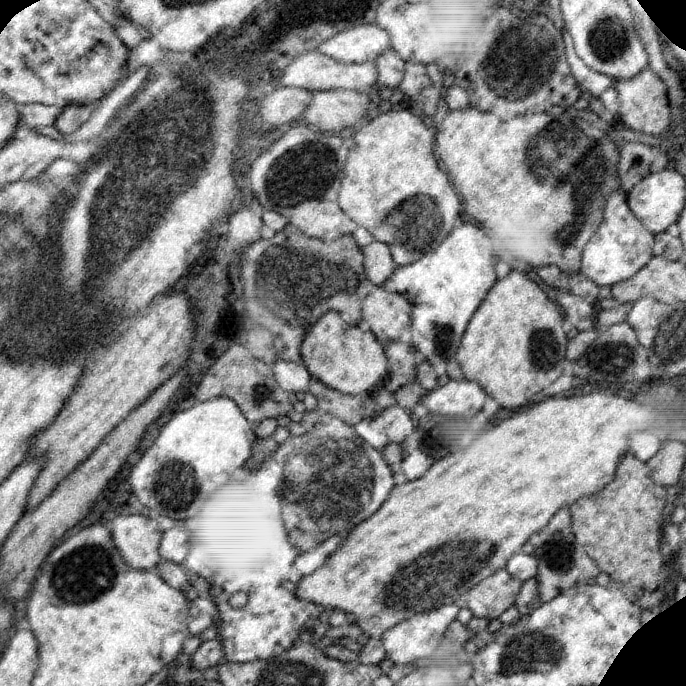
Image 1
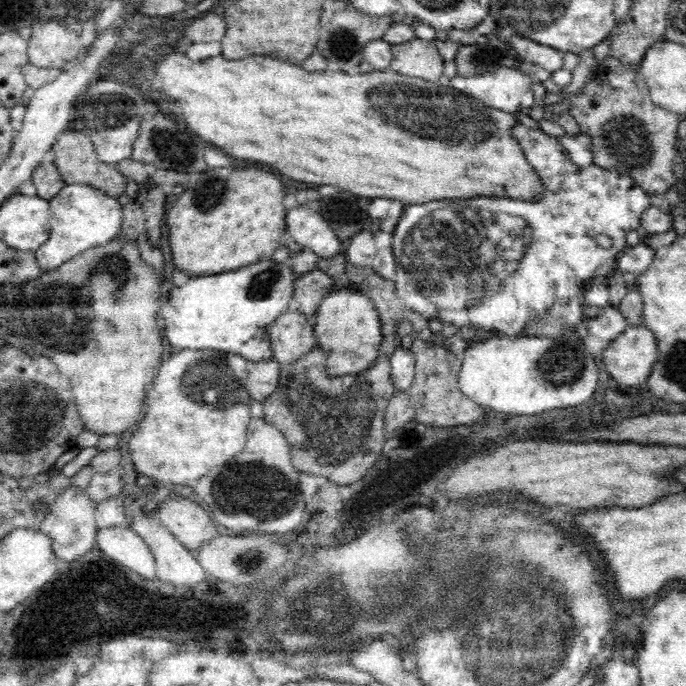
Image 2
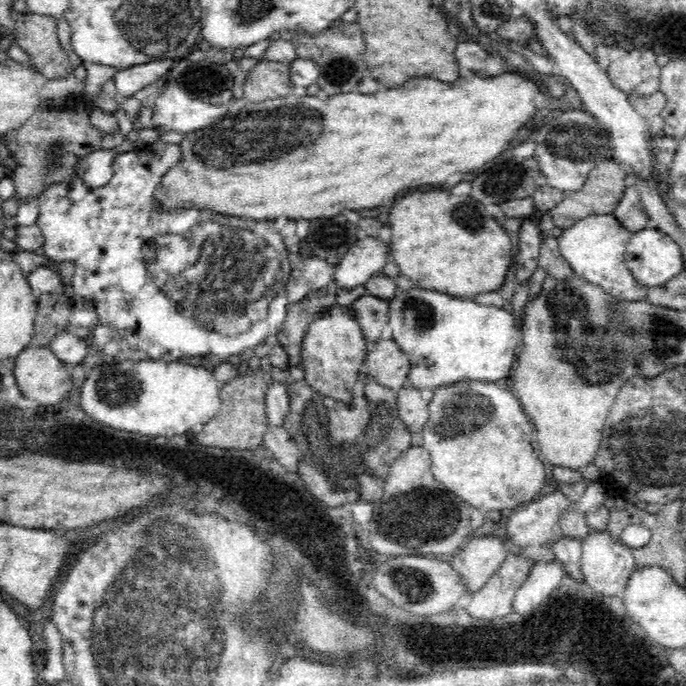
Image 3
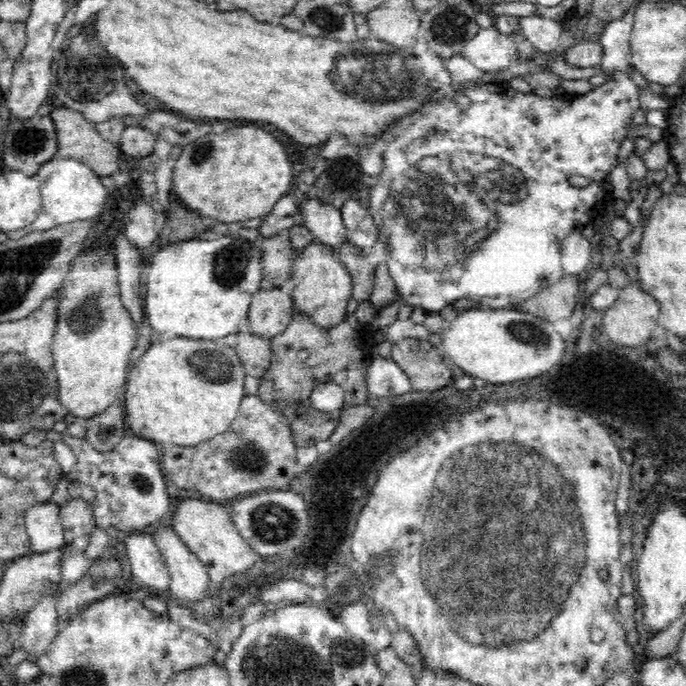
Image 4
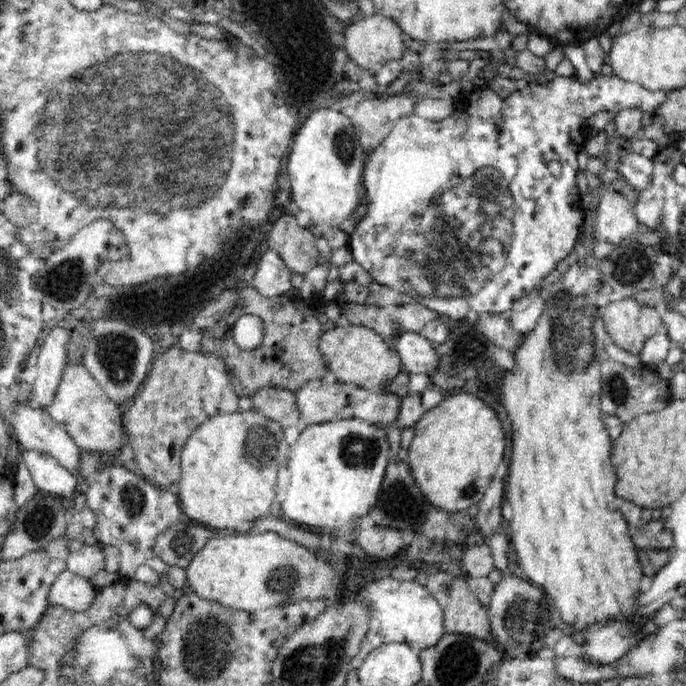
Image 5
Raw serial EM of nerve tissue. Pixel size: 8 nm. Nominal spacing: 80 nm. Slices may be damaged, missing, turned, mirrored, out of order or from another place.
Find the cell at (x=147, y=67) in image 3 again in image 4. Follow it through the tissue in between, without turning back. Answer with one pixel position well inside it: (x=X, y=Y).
(x=545, y=34)

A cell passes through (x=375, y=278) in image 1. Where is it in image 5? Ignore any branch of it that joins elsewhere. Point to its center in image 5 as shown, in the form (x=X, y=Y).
(x=281, y=404)

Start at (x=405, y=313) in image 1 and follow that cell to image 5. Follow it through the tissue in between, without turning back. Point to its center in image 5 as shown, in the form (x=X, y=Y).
(x=320, y=399)

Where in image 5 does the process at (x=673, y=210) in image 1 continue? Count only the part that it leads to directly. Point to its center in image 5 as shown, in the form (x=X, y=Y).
(x=393, y=666)

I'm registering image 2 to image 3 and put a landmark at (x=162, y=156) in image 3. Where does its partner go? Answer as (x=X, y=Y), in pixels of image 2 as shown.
(x=519, y=136)

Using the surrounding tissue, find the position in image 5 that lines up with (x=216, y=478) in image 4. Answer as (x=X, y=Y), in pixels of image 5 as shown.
(x=152, y=427)

